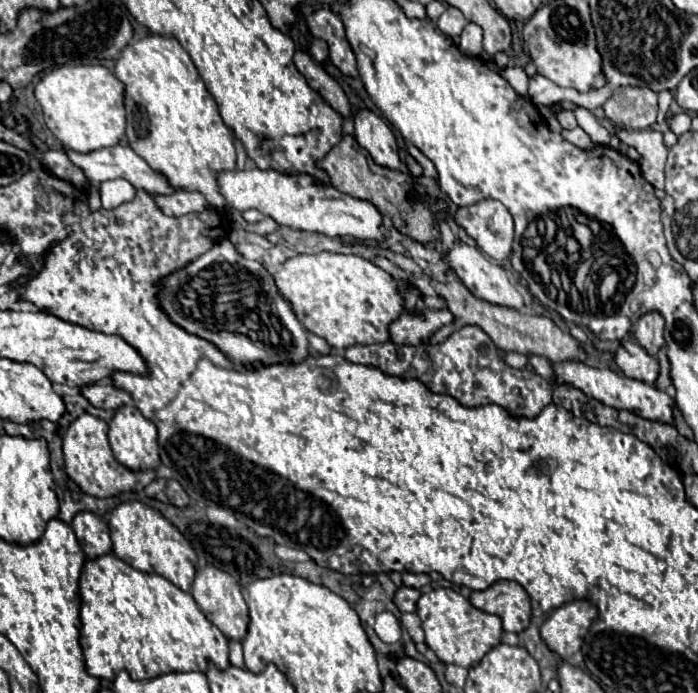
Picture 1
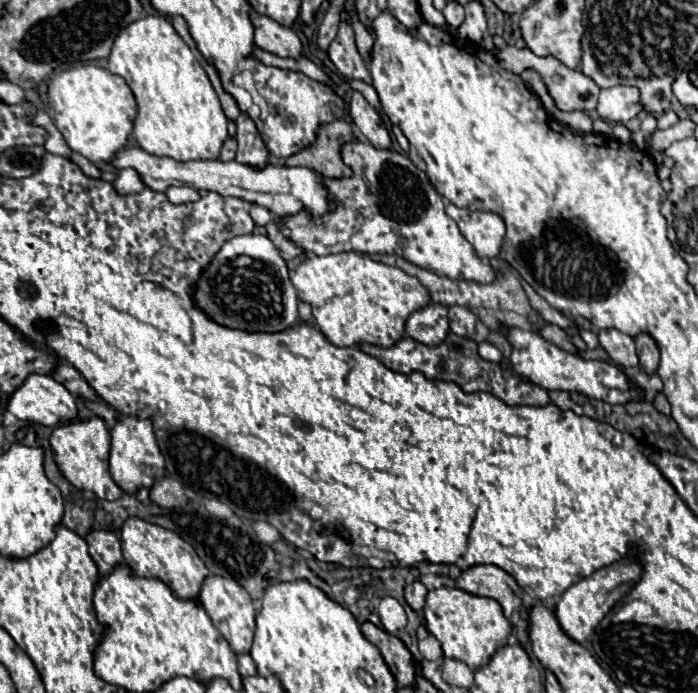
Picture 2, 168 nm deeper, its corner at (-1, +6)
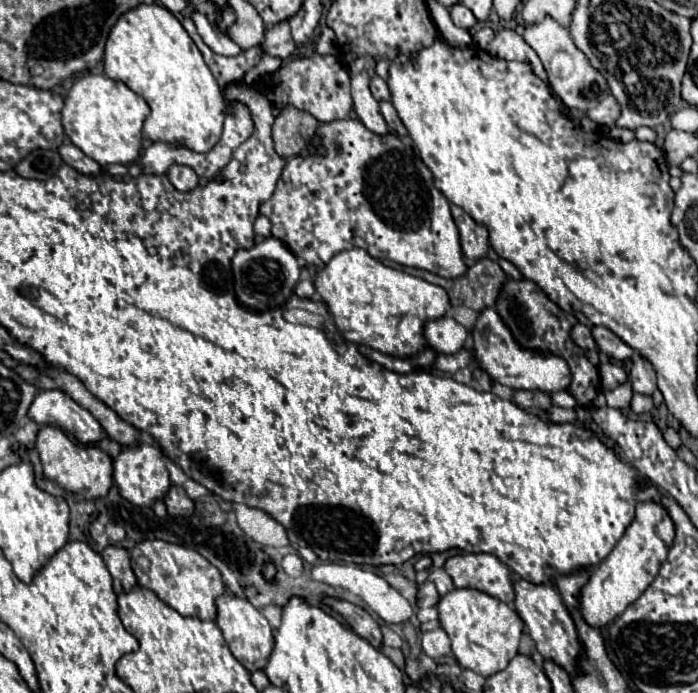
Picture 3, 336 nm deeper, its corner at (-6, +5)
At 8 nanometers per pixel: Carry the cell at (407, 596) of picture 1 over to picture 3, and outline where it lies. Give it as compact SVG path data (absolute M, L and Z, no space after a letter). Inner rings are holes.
M425 582L425 584L419 588L419 594L417 594L417 606L419 606L419 608L437 606L439 598L441 598L441 596L439 596L435 584L433 584L433 582Z

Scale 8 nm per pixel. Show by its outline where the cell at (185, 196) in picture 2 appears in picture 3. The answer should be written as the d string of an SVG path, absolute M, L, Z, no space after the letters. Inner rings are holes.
M179 164L169 166L167 178L169 178L169 182L173 182L173 186L175 186L177 190L181 190L181 192L193 190L193 186L197 186L197 182L199 182L199 178L197 178L197 174L195 174L193 168L189 168L189 166L179 166Z

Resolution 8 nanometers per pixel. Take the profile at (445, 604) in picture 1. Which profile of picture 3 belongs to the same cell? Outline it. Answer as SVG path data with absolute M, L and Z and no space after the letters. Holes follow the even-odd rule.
M451 590L437 604L443 630L451 638L453 654L463 668L469 668L481 676L501 672L519 650L519 638L523 632L523 620L505 602L481 592L481 590Z

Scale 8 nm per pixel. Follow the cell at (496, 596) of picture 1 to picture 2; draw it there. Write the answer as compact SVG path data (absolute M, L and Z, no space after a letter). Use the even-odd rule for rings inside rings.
M476 565L462 571L456 579L458 589L464 589L478 597L496 599L506 617L512 617L514 611L522 609L522 589L512 575L502 571L496 565Z

